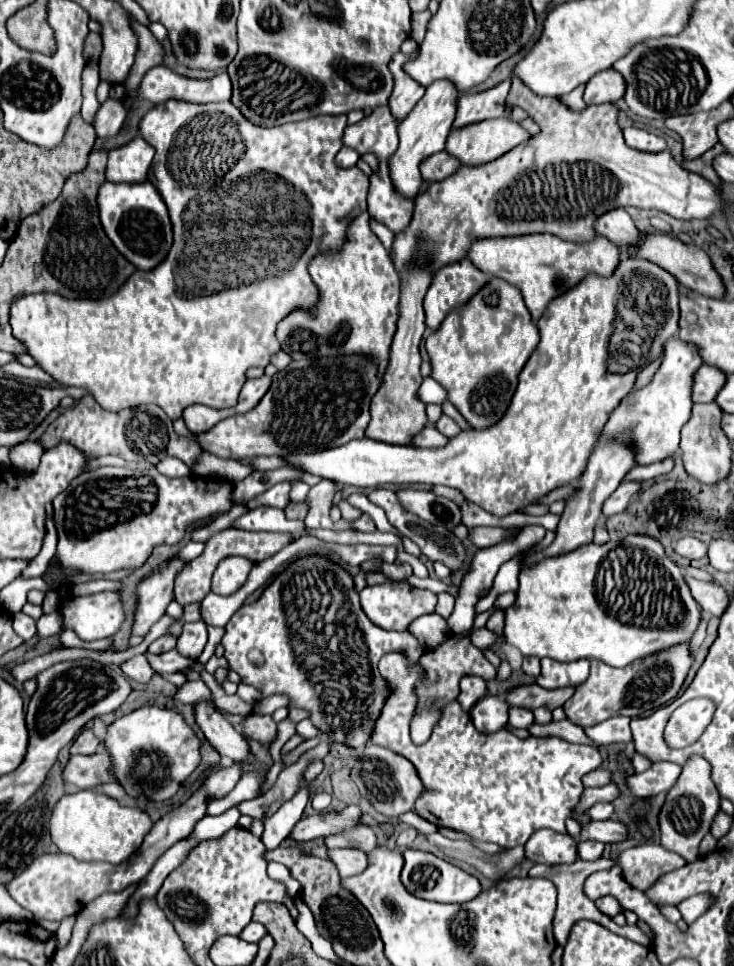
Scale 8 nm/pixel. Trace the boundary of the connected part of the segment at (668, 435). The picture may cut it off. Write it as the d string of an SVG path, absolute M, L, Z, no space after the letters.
M676 335L668 341L662 365L654 373L654 379L644 387L630 391L622 403L608 415L608 421L598 437L600 441L618 441L634 449L636 465L650 465L664 461L678 451L680 429L690 419L692 409L692 381L696 369L702 365L698 349L682 343Z

